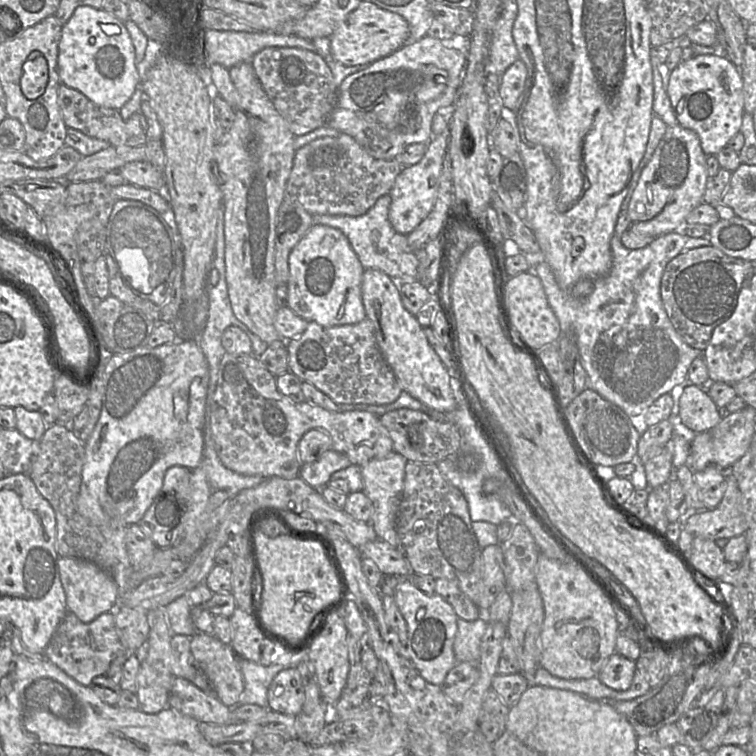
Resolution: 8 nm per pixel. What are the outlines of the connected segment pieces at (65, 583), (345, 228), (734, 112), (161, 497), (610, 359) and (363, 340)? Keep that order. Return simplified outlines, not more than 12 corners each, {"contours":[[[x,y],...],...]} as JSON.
{"contours":[[[59,558],[68,612],[84,623],[119,606],[96,564]],[[380,197],[359,216],[314,215],[340,230],[362,266],[398,284],[419,281],[419,260]],[[697,54],[670,73],[676,122],[716,155],[743,121],[743,78]],[[174,466],[139,524],[173,547],[190,518],[191,469]],[[678,232],[611,240],[585,299],[537,265],[590,388],[628,417],[687,379],[702,353],[676,332],[667,264],[711,246]],[[368,318],[309,322],[288,371],[336,404],[403,391]]]}

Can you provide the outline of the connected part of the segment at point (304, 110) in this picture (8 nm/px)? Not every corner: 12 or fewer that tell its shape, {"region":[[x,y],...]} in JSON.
{"region":[[270,47],[250,64],[295,136],[327,124],[338,85],[321,55]]}

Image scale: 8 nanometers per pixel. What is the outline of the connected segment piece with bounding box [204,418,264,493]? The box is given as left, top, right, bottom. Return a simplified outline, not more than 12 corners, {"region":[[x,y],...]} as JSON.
{"region":[[208,418],[204,462],[212,490],[239,493],[259,485],[262,476],[238,474],[222,464]]}

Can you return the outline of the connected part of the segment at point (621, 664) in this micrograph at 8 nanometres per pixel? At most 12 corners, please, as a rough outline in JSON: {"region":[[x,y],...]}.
{"region":[[615,652],[598,677],[609,688],[630,688],[636,661]]}

